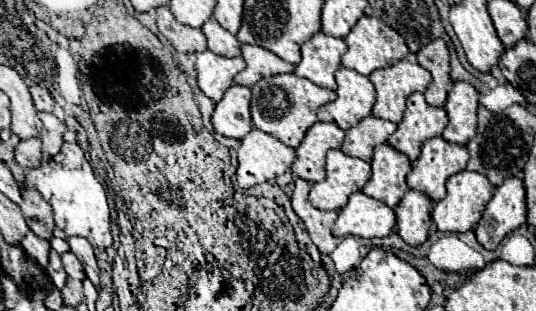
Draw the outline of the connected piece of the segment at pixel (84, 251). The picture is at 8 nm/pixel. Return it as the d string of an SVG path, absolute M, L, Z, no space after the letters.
M67 237L67 243L71 247L71 251L79 257L79 261L83 263L83 269L87 273L87 277L95 283L95 287L99 289L99 267L97 267L97 261L95 261L95 253L93 253L93 247L91 243L85 239L85 237Z

